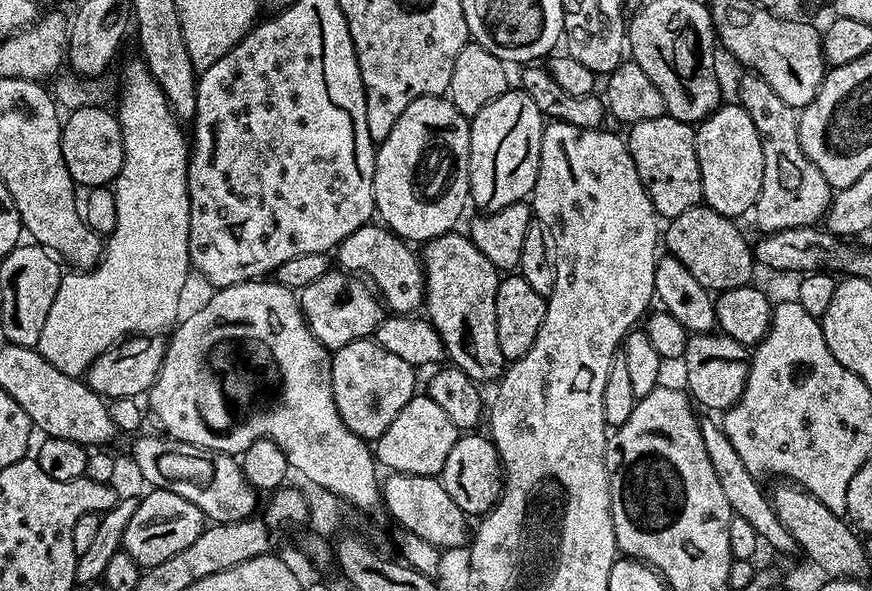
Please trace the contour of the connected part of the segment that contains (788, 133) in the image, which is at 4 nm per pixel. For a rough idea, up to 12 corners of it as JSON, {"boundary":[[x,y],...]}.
{"boundary":[[755,74],[738,103],[762,142],[767,234],[819,225],[834,189],[802,150],[797,109]]}

